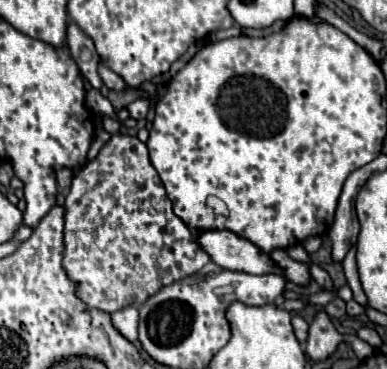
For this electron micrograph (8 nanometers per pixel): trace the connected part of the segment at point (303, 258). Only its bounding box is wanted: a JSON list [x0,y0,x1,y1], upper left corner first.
[287,244,311,264]

